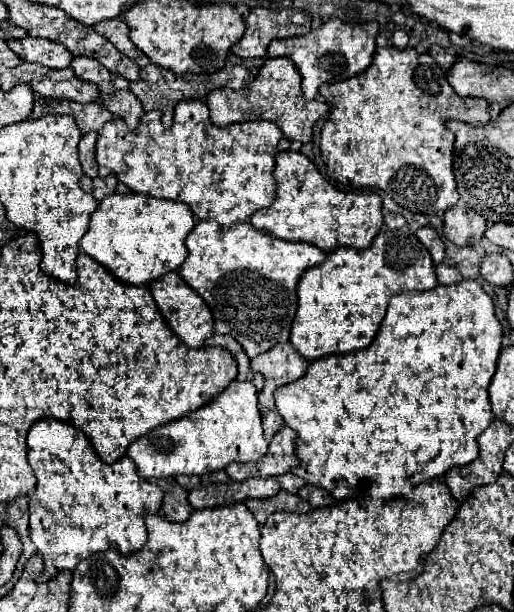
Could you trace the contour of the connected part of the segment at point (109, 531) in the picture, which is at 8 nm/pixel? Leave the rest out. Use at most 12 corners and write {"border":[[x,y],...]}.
{"border":[[57,419],[29,429],[45,583],[147,543],[163,491]]}

